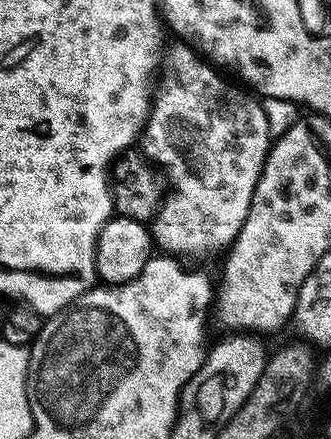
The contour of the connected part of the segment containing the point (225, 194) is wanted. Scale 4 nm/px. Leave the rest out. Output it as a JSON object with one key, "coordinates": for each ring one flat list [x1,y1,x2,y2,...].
{"coordinates":[[177,45,181,45,173,50,173,70,177,78,167,79,165,91,156,95,139,142,145,158,167,172,172,189,174,186,181,193,181,198,166,197,151,222,154,243,160,249,162,246,165,249,162,251,169,256,205,254,208,250,223,250,232,245,239,236,239,228,243,228,247,220,247,212,271,145,264,105,240,85,232,86,224,78,226,75,214,69,196,49,188,50,185,47,188,45]]}

